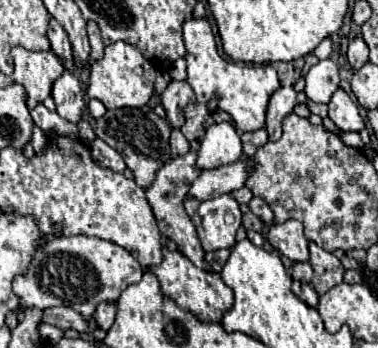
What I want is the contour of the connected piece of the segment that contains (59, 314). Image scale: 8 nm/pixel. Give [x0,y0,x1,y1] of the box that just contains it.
[44,306,98,332]

